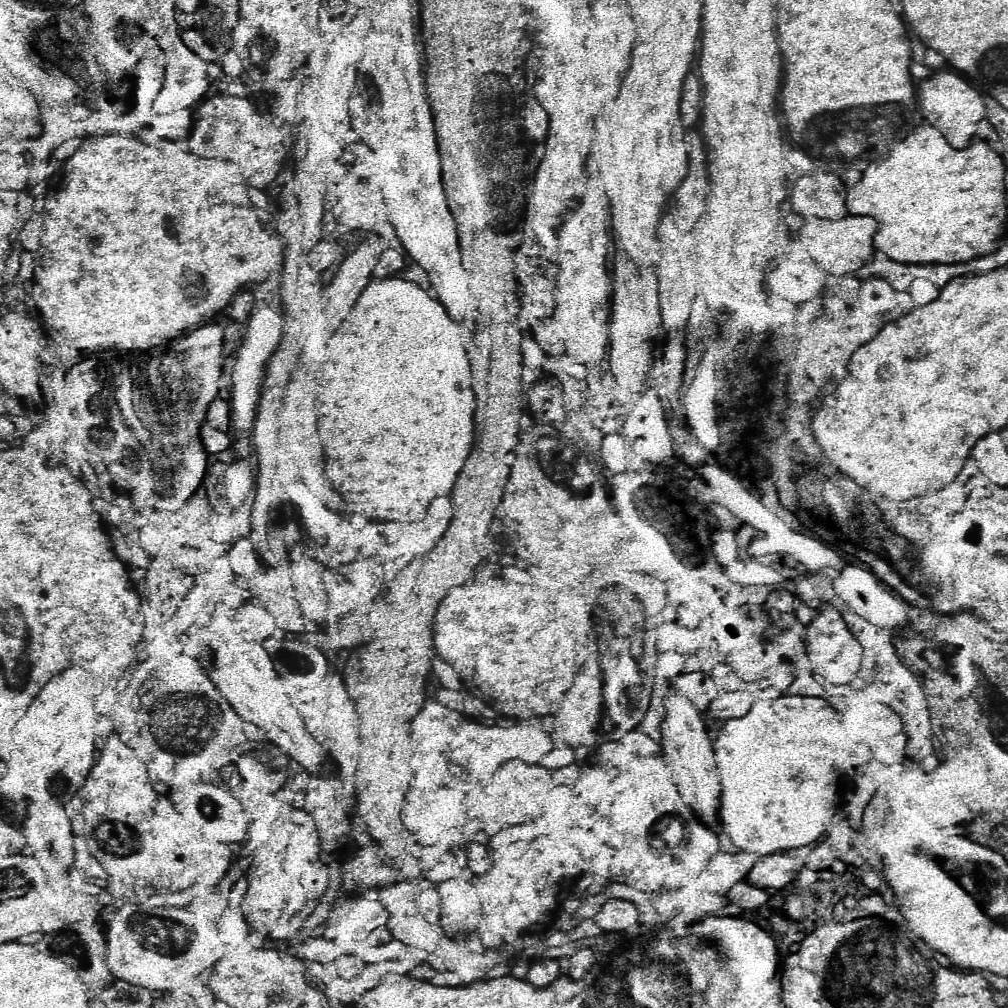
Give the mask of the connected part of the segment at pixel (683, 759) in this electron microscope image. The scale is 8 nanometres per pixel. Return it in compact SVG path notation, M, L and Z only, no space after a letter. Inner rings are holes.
M669 690L663 696L661 704L663 704L665 718L656 733L649 734L649 736L661 746L661 754L665 752L665 761L671 774L671 780L675 780L675 786L677 786L681 798L687 804L691 804L695 808L695 812L707 824L713 826L715 812L719 806L721 784L719 784L719 770L717 770L717 762L715 762L715 748L713 748L713 740L711 740L709 732L707 732L705 720L691 702L687 702L683 696L679 696L673 690Z

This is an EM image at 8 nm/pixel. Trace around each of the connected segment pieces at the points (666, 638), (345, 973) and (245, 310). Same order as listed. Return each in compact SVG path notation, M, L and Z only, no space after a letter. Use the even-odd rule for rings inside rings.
M665 622L659 628L659 638L657 638L657 650L659 652L681 652L681 654L693 654L699 650L697 638L693 630L681 626L679 622Z
M343 956L343 958L337 962L337 966L339 966L339 976L345 978L345 980L351 980L353 976L359 974L359 970L361 970L365 964L363 964L359 958L355 958L355 956Z
M243 292L235 298L235 304L233 304L233 314L231 318L235 322L247 322L249 316L253 312L253 294L251 292Z

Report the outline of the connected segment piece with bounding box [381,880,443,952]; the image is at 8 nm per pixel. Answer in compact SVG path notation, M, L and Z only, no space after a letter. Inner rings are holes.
M403 880L387 888L381 888L381 904L391 912L387 926L391 928L393 936L403 944L433 952L439 948L439 940L443 938L443 932L439 926L429 924L421 916L415 904L417 886L407 886L407 884L415 884L415 882Z

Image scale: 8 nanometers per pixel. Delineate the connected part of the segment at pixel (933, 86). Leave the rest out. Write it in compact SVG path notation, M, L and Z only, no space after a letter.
M935 72L923 78L918 82L917 97L924 119L935 126L953 148L965 148L969 138L975 134L977 124L985 118L985 102L981 94L953 72Z

